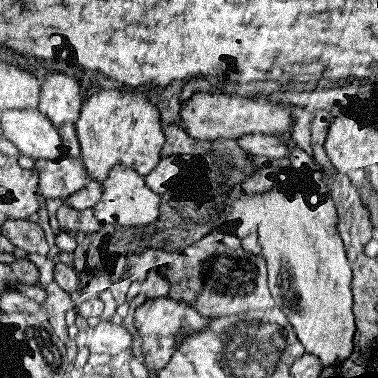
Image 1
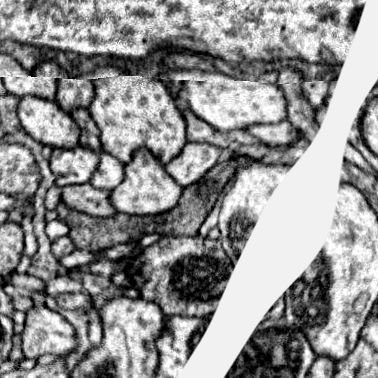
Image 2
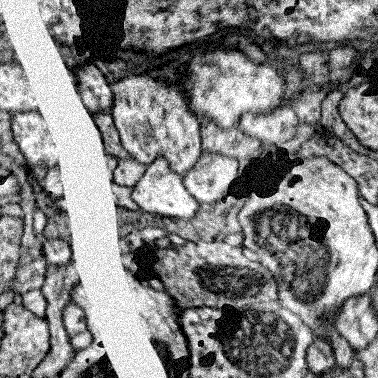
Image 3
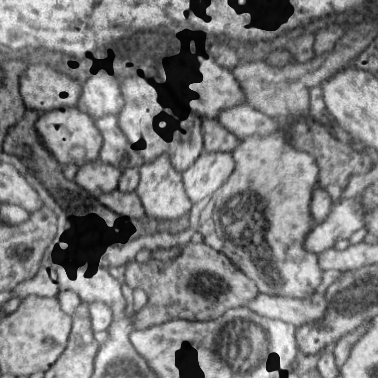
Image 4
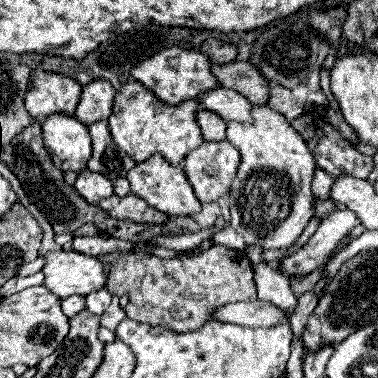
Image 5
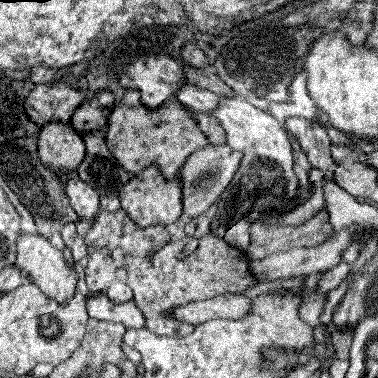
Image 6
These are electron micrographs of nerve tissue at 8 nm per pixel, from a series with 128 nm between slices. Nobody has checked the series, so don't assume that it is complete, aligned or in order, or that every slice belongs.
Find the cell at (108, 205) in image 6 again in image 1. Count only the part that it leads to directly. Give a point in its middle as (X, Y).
(87, 199)

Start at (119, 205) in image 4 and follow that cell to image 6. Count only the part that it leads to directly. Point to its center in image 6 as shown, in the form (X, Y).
(121, 267)

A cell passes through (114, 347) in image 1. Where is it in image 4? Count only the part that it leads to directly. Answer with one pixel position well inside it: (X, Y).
(28, 339)

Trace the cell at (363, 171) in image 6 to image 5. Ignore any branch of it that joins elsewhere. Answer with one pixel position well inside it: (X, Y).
(356, 192)

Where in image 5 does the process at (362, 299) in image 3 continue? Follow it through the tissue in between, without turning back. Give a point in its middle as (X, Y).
(256, 314)

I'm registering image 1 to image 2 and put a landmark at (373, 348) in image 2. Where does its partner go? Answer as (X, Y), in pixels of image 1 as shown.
(368, 341)

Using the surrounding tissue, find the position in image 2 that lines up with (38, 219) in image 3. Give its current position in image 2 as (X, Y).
(41, 205)

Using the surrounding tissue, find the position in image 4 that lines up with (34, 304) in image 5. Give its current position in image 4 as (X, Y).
(36, 306)

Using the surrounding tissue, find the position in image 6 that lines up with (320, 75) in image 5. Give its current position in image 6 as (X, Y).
(301, 87)

